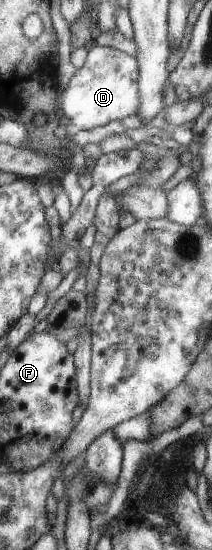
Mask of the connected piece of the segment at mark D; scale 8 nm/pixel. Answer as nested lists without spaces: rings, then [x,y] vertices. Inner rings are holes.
[[[93,45],[87,50],[83,65],[76,69],[77,71],[67,81],[66,87],[60,91],[61,113],[73,130],[93,128],[114,119],[121,120],[135,114],[140,103],[139,64],[136,62],[136,57],[129,56],[125,52],[120,52],[109,46]]]

